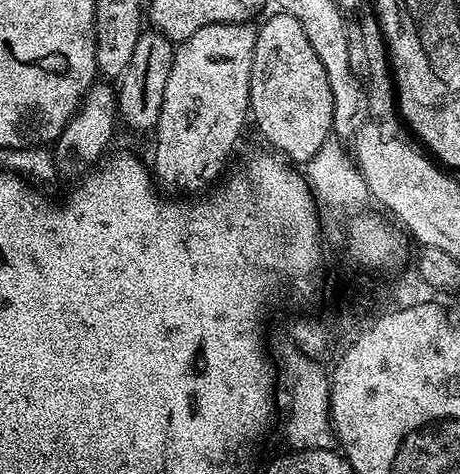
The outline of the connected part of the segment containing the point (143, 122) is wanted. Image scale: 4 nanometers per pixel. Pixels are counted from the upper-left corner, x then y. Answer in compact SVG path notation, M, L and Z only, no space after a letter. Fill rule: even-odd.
M156 29L144 30L143 36L133 48L133 57L129 69L125 69L123 78L117 83L119 100L118 118L127 127L135 131L154 132L161 117L162 101L165 96L165 85L169 82L170 67L173 65L176 44Z

